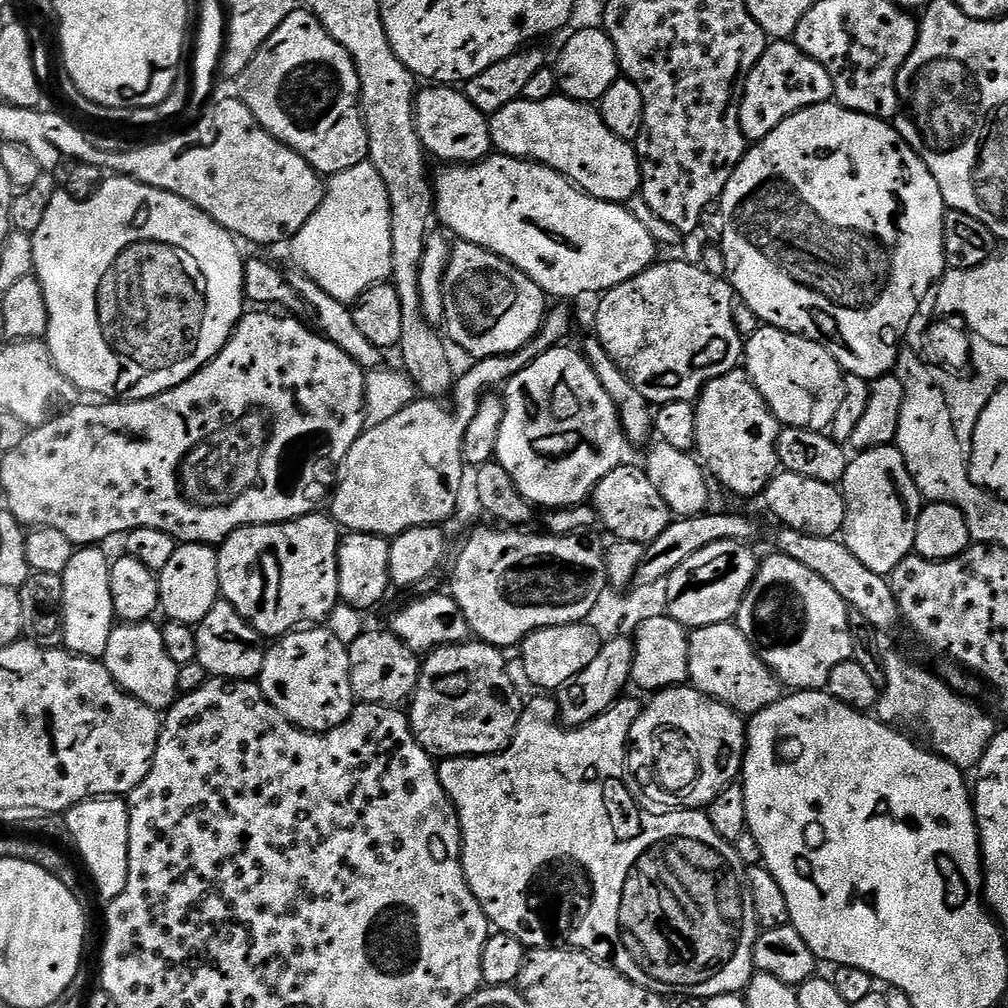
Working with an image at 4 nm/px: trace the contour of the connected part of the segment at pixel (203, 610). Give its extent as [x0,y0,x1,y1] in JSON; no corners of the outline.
[158,544,221,626]

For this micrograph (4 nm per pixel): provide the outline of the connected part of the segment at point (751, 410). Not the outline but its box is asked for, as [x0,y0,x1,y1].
[694,366,782,497]

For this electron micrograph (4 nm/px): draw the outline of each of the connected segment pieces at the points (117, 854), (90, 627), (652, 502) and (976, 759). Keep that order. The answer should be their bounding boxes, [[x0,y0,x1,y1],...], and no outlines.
[[66,796,130,902],[63,546,117,660],[590,462,674,546],[874,652,998,770]]

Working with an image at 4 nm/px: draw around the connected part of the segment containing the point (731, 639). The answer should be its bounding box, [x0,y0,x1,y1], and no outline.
[688,623,782,718]

